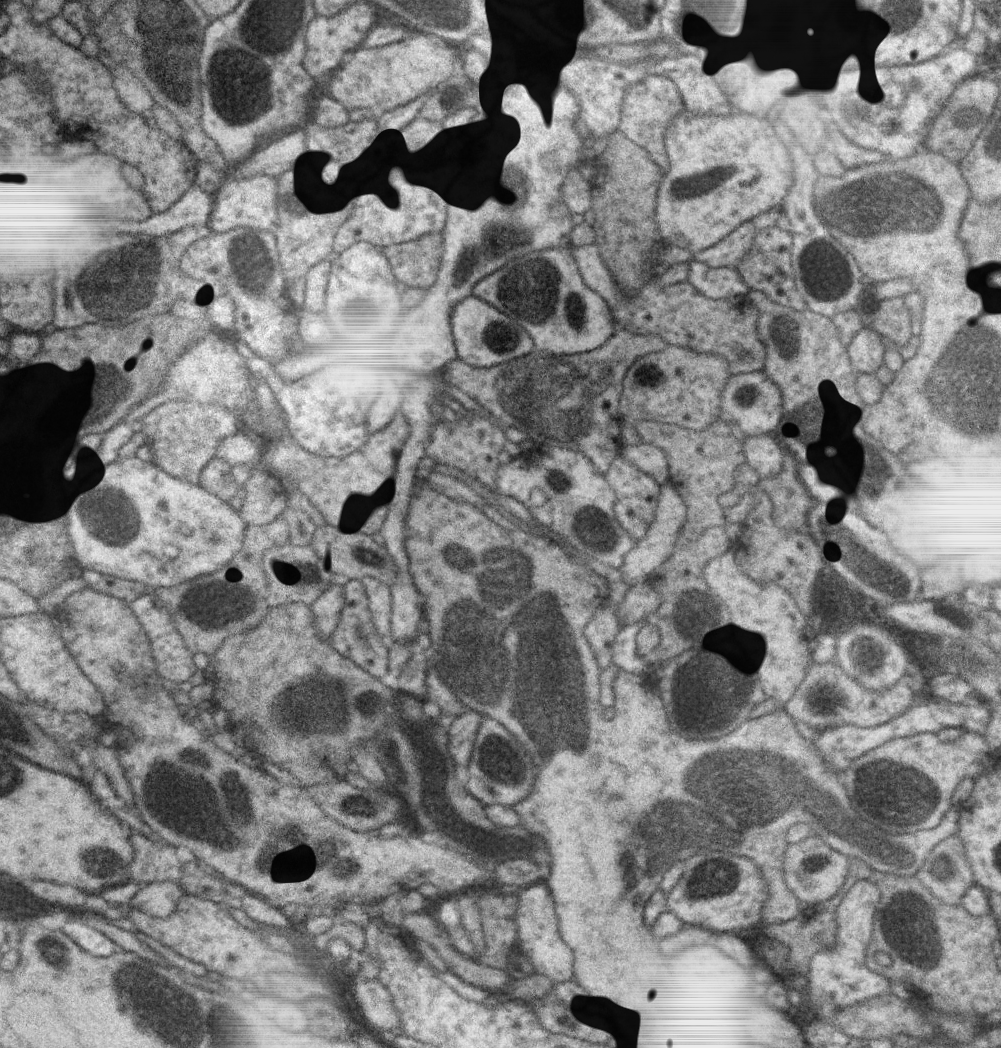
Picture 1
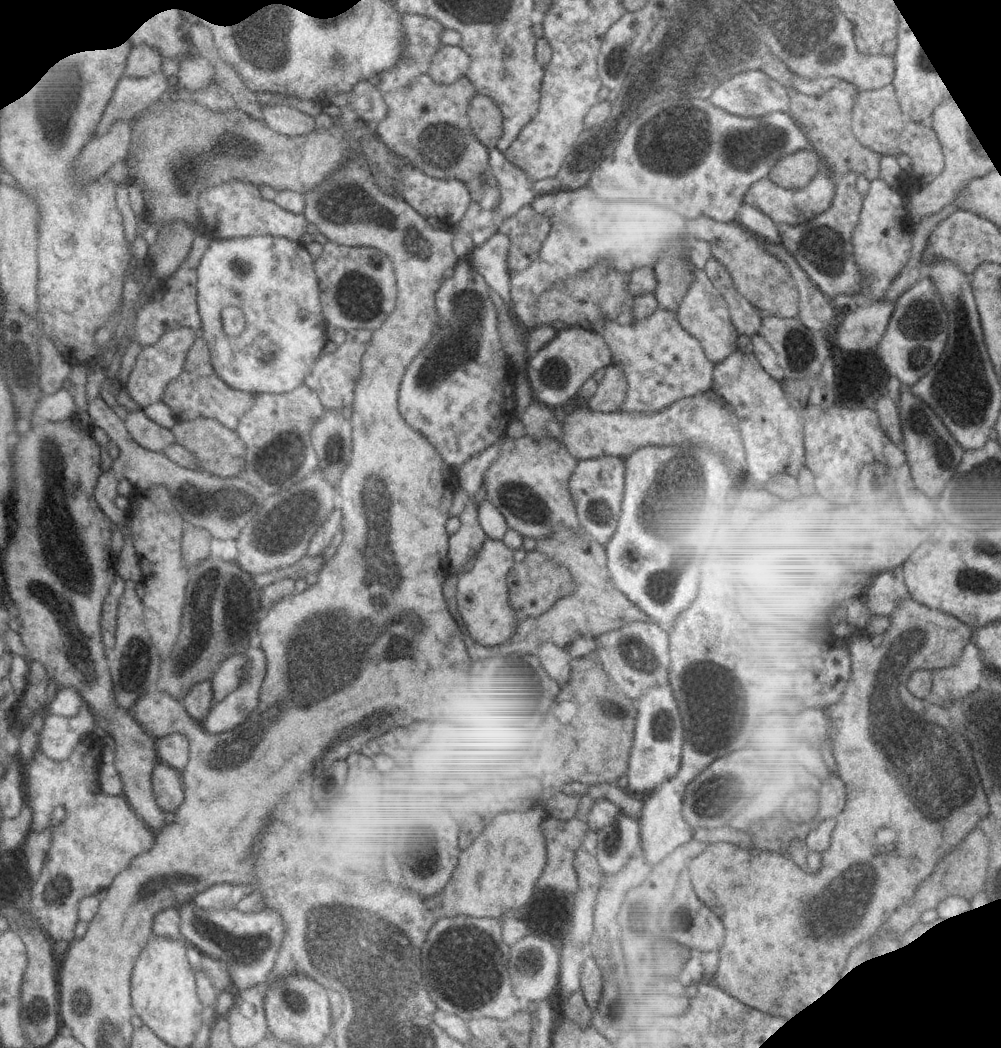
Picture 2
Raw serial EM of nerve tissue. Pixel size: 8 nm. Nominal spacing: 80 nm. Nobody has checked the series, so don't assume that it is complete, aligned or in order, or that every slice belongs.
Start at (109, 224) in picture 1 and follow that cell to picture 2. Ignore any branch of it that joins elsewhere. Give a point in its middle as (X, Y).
(517, 191)

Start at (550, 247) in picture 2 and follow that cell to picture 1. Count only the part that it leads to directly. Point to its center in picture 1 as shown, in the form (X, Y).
(252, 203)

